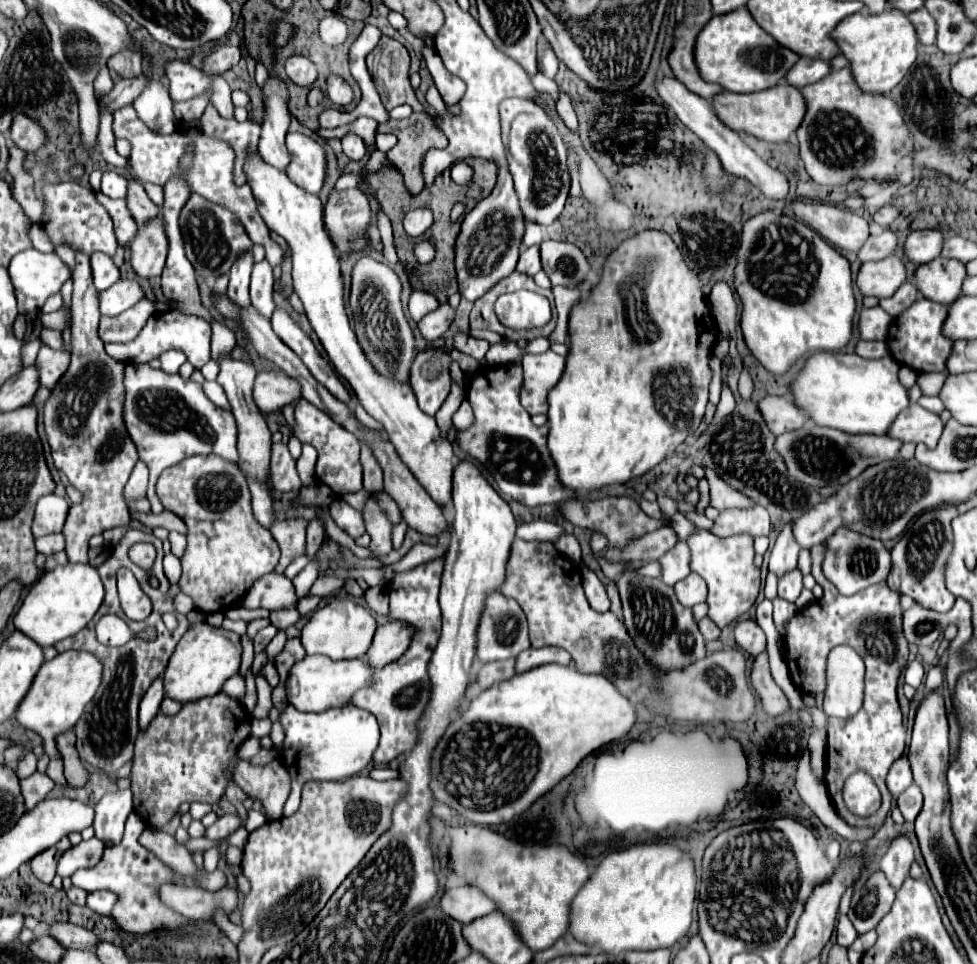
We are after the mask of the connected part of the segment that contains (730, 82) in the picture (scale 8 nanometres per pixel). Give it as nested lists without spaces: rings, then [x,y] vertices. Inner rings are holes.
[[[746,8],[732,10],[722,16],[712,16],[700,30],[694,44],[694,62],[706,82],[718,84],[730,92],[758,92],[776,86],[794,66],[798,54],[780,46],[766,34]]]

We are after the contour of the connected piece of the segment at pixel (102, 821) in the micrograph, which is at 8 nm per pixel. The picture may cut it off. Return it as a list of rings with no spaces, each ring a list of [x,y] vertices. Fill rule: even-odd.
[[[116,790],[108,792],[96,804],[96,818],[94,818],[94,836],[102,842],[116,844],[122,840],[124,822],[128,814],[134,810],[132,806],[132,792],[130,790]]]

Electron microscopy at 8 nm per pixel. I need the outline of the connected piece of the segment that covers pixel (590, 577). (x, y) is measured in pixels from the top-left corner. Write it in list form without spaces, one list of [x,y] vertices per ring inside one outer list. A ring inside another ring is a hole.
[[[590,568],[582,570],[582,584],[584,584],[584,592],[586,592],[590,606],[598,612],[606,612],[610,608],[610,600],[606,596],[602,582],[598,580],[598,576]]]

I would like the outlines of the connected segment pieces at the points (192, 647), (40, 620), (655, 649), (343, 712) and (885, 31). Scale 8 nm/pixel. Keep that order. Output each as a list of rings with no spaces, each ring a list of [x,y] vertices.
[[[206,622],[192,626],[178,642],[172,658],[164,670],[164,694],[180,704],[194,702],[222,690],[222,684],[238,672],[242,647],[240,636],[223,628],[214,628]]]
[[[68,562],[66,566],[56,566],[30,588],[12,622],[16,630],[32,638],[38,646],[54,646],[56,642],[78,634],[94,618],[102,598],[104,586],[96,574],[96,568]]]
[[[626,568],[616,580],[616,588],[624,606],[624,624],[632,634],[636,648],[644,652],[654,666],[658,666],[662,672],[668,672],[676,666],[686,666],[704,658],[704,638],[698,630],[692,608],[686,608],[678,602],[672,586],[664,584],[660,578],[638,576],[636,570]]]
[[[288,706],[280,714],[280,722],[286,730],[282,762],[292,776],[292,790],[284,804],[282,816],[292,816],[300,806],[300,790],[308,780],[344,780],[356,776],[372,764],[372,754],[378,746],[378,722],[362,708],[342,706],[330,708],[320,714],[306,714]]]
[[[886,8],[884,14],[874,16],[862,12],[852,14],[844,18],[830,36],[840,46],[844,58],[850,62],[854,82],[862,92],[888,94],[906,76],[916,60],[916,32],[906,14],[900,14],[900,10]]]

